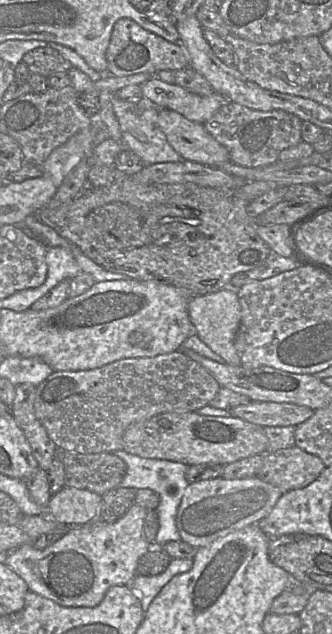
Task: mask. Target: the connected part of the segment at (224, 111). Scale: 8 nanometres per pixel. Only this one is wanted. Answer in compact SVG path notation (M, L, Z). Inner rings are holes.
M227 102L203 125L205 130L229 152L230 161L244 167L275 163L279 153L302 141L302 120L284 110L259 111L238 103Z

